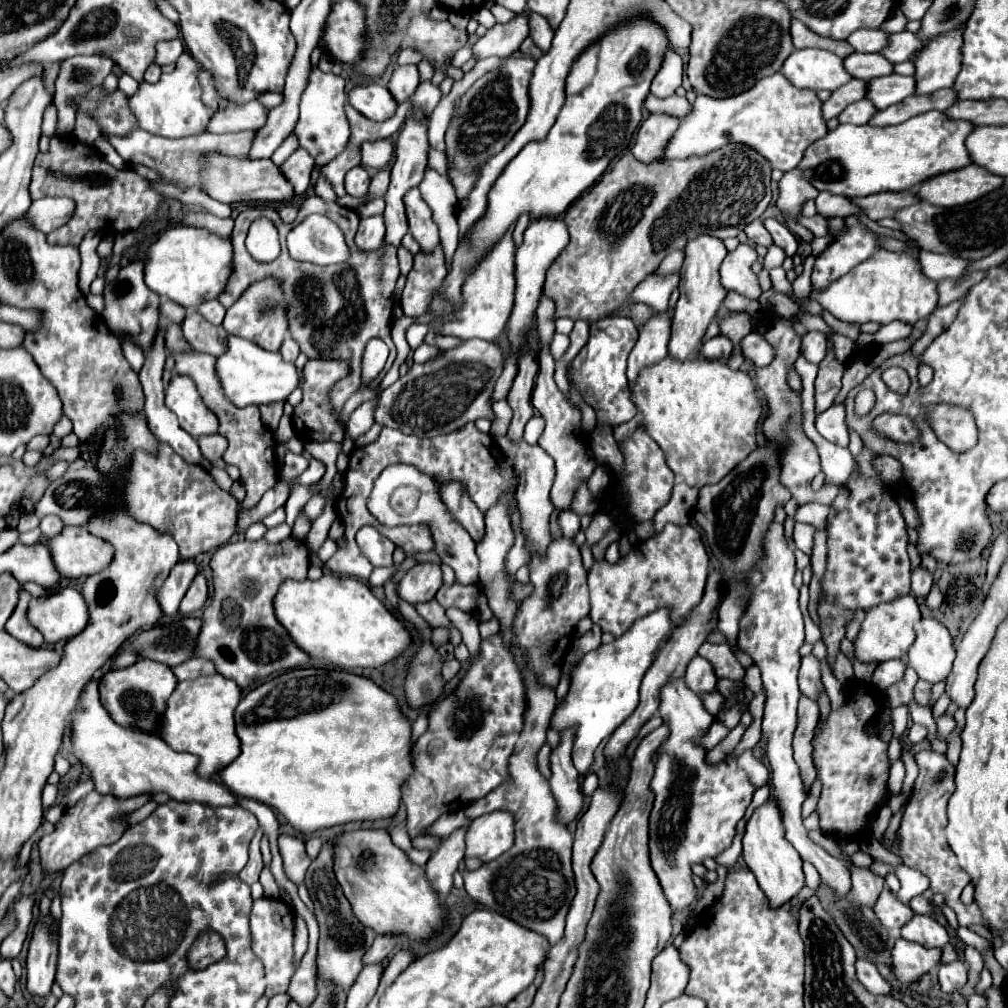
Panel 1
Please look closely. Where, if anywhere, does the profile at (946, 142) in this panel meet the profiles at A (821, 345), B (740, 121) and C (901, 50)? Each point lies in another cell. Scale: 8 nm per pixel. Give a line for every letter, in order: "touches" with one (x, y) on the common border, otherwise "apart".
A: apart
B: touches (808, 147)
C: apart

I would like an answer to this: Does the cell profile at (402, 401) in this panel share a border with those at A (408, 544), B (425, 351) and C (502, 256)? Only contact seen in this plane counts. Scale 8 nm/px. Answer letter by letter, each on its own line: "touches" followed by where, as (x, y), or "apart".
A: touches (426, 436)
B: touches (428, 360)
C: touches (480, 339)

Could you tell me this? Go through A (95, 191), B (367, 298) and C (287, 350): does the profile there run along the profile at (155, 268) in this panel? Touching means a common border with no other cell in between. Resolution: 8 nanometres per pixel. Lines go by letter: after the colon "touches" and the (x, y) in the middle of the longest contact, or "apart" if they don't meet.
A: apart
B: touches (233, 267)
C: apart

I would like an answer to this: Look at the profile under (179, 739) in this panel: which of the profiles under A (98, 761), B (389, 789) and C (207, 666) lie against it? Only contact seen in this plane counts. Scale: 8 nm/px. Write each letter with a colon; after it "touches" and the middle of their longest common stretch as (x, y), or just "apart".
A: touches (186, 752)
B: touches (236, 735)
C: touches (197, 677)

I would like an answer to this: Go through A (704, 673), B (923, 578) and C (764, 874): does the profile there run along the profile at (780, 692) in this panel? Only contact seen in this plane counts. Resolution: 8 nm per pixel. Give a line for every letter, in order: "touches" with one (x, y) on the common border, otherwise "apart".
A: apart
B: apart
C: touches (784, 828)

